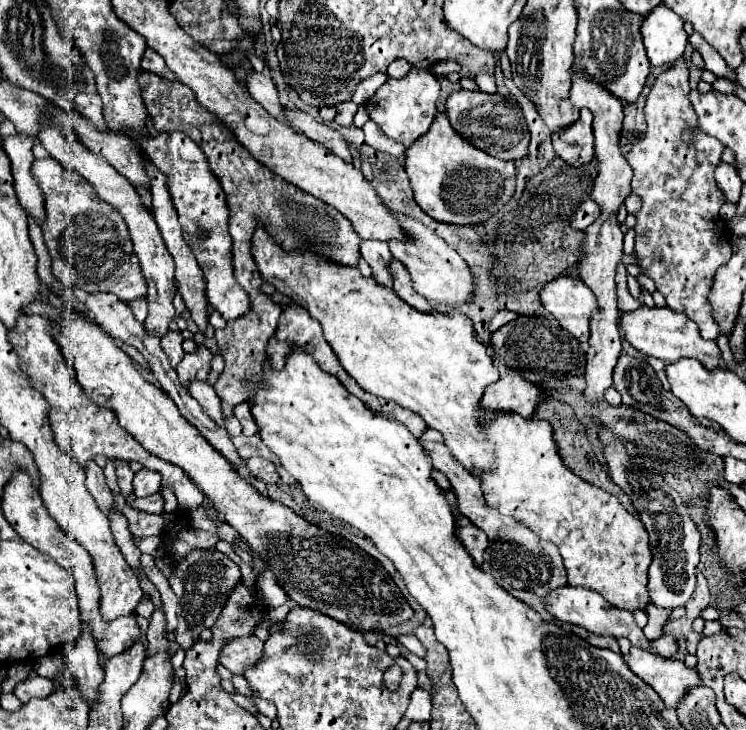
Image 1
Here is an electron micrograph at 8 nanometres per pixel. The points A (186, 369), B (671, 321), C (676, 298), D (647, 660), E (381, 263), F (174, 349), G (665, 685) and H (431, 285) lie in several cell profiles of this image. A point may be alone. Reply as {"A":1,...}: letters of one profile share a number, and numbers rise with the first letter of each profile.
{"A":1,"B":2,"C":3,"D":4,"E":5,"F":6,"G":4,"H":7}

